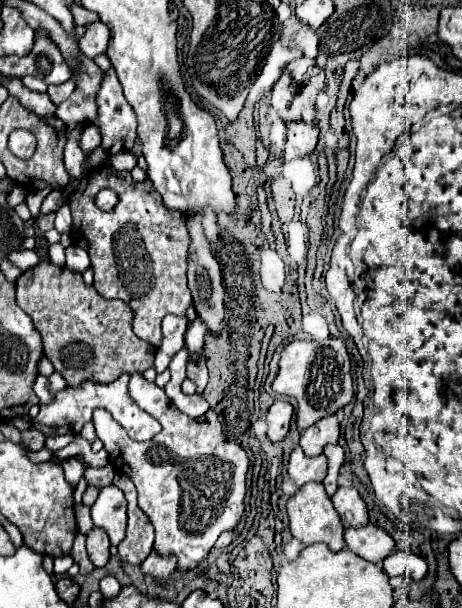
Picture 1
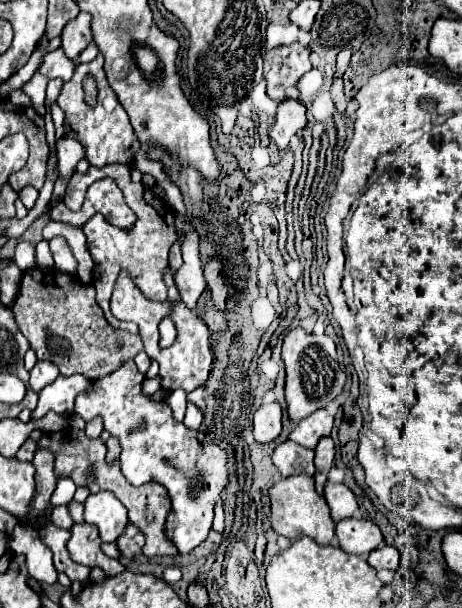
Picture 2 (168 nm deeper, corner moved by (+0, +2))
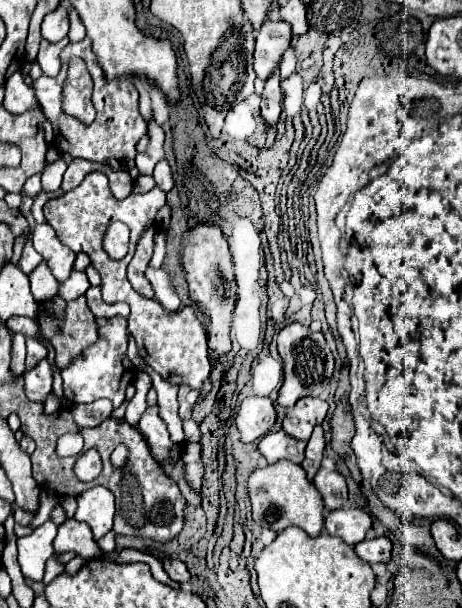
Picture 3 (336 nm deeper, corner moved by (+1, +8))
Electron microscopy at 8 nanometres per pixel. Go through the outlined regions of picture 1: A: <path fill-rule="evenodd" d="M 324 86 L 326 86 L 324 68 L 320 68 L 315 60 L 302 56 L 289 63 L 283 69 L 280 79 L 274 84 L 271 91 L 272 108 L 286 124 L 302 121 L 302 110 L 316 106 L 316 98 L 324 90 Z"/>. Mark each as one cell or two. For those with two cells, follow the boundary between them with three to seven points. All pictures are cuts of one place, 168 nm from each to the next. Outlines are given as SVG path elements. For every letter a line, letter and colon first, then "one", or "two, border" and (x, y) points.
A: one

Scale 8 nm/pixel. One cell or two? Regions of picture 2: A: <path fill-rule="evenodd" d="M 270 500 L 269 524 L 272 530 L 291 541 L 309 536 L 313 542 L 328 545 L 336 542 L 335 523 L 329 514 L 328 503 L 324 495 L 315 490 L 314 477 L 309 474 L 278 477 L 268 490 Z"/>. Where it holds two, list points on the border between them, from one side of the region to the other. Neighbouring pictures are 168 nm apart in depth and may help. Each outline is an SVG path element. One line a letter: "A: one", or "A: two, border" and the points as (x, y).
A: one

